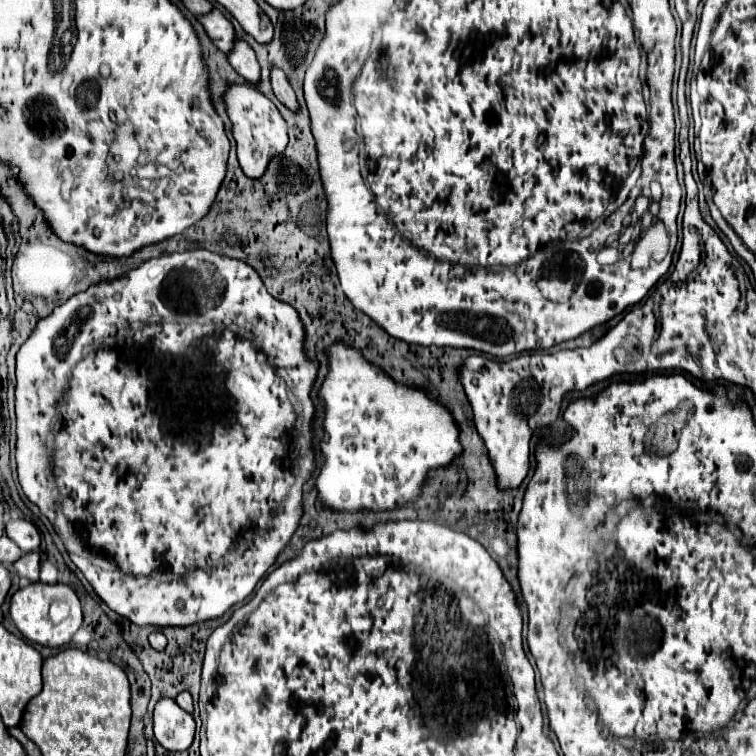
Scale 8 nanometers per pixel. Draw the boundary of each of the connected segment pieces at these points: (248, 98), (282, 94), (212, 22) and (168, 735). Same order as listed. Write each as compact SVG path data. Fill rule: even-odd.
M231 85L227 91L227 113L233 123L233 137L237 141L237 157L243 173L249 179L261 179L273 157L281 155L289 143L287 123L279 109L253 85Z
M277 67L271 69L271 85L273 85L273 91L275 91L277 99L279 99L285 107L289 107L291 111L297 111L297 113L299 113L299 103L297 103L295 91L293 91L293 87L289 85L285 73L283 73L281 69L277 69Z
M215 9L213 13L209 15L203 15L199 17L199 21L203 23L207 35L213 39L213 43L223 51L223 53L229 53L235 45L235 39L237 39L237 33L235 33L235 27L231 25L231 21L219 11Z
M161 699L153 711L155 739L171 753L185 751L193 743L195 721L193 717L177 707L173 699Z

